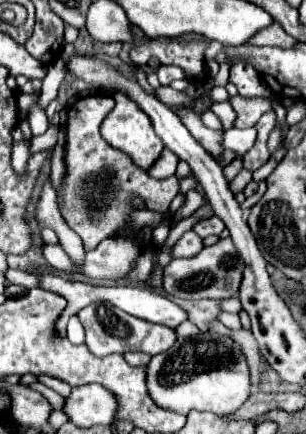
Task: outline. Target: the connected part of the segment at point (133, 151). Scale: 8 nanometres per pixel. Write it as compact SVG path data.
M115 92L113 98L115 98L115 108L105 116L105 120L101 124L101 136L111 146L127 152L137 166L147 170L159 158L159 154L165 146L161 146L161 138L157 138L157 134L153 134L153 124L149 122L149 116L135 102L131 102L131 98L127 94Z

